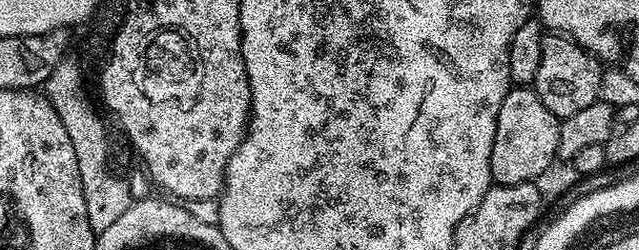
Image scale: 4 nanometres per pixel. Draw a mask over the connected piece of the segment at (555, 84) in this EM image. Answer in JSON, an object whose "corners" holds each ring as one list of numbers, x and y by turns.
{"corners":[[547,34,541,42,541,66,537,66,537,78,533,87,548,110,554,116,562,118,577,114,577,110,585,110,585,106,593,106,593,102,600,99,604,69,601,61,586,52,577,41,562,34]]}

